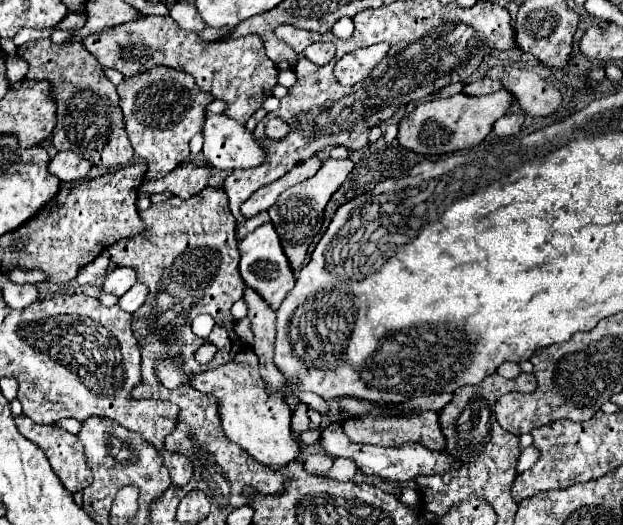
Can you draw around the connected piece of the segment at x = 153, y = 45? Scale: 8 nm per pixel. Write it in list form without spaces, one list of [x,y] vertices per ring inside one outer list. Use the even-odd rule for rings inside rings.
[[[145,16],[141,20],[123,22],[89,34],[81,42],[103,68],[113,68],[123,76],[135,76],[155,66],[179,68],[191,74],[201,90],[211,92],[215,98],[229,104],[225,114],[239,124],[245,124],[249,116],[261,108],[263,100],[277,84],[277,66],[265,56],[259,36],[207,42],[199,38],[197,32],[179,28],[171,16]]]

